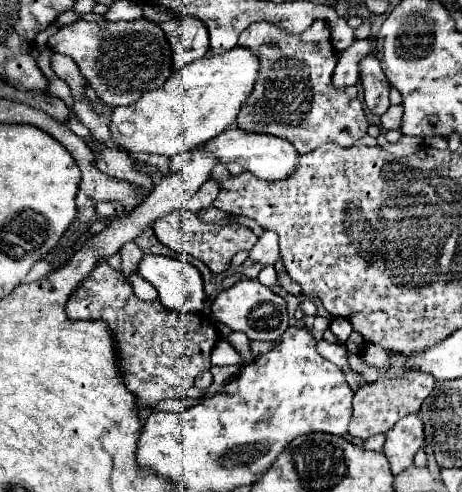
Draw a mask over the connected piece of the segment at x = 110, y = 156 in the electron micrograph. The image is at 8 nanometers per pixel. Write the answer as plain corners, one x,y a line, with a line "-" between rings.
92,135
88,137
88,147
94,151
96,167
116,179
130,179
130,183
142,183
142,187
154,187
152,177
146,173
138,173
134,169
134,159
124,151
110,149
102,141
96,141

